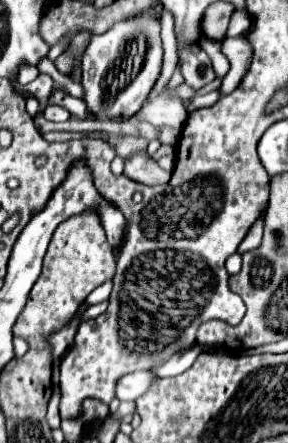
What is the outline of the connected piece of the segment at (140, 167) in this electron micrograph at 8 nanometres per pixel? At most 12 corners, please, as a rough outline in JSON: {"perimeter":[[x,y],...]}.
{"perimeter":[[147,153],[125,161],[125,175],[145,185],[167,184],[171,173]]}

